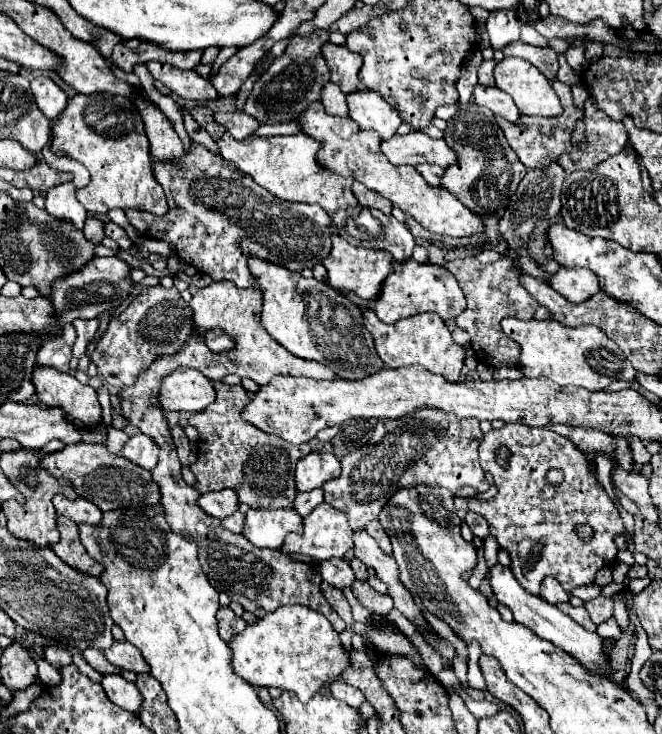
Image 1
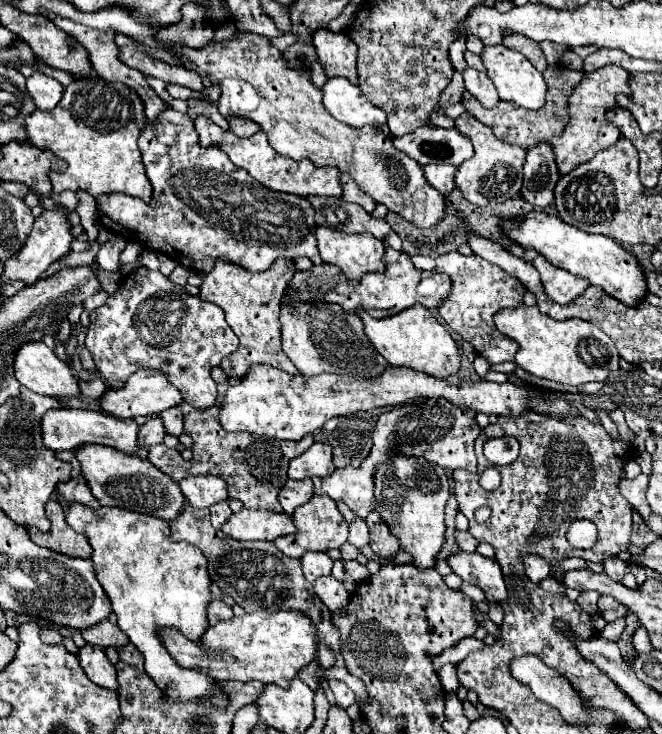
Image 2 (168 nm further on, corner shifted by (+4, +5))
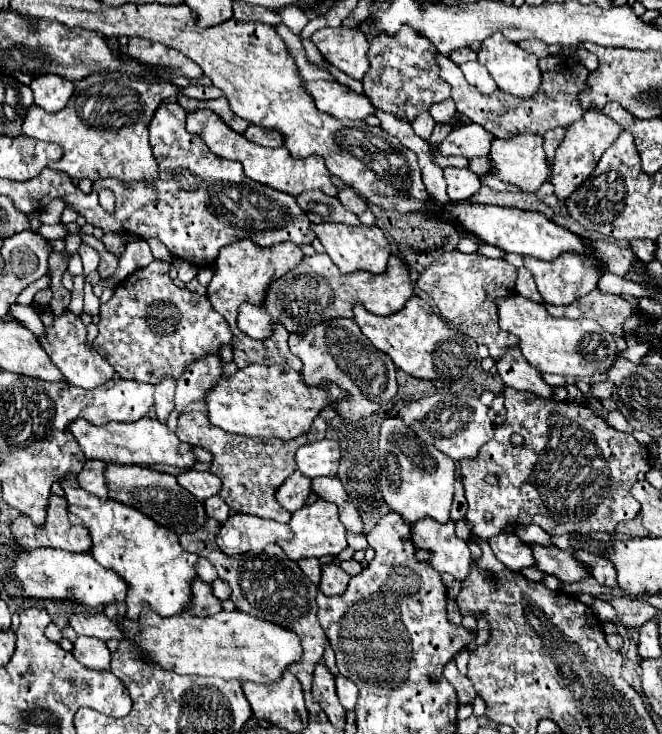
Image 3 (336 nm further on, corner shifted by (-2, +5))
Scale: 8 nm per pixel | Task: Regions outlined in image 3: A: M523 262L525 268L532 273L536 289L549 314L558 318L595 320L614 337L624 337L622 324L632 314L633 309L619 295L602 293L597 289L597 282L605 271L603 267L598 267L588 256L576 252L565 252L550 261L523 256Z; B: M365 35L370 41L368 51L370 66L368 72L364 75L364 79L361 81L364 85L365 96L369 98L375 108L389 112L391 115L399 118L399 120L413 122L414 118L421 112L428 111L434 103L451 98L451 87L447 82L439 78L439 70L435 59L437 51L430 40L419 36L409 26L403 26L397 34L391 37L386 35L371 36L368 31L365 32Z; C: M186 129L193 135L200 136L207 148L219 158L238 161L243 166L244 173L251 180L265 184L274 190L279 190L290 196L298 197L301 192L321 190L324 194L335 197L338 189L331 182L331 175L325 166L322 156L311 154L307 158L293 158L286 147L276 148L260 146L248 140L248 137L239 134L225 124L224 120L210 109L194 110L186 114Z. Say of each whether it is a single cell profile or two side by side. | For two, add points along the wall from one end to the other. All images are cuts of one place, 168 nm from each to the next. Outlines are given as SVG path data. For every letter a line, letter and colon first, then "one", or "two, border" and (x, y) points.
A: two, border (596, 289), (571, 303), (562, 305), (545, 304)
B: one
C: one

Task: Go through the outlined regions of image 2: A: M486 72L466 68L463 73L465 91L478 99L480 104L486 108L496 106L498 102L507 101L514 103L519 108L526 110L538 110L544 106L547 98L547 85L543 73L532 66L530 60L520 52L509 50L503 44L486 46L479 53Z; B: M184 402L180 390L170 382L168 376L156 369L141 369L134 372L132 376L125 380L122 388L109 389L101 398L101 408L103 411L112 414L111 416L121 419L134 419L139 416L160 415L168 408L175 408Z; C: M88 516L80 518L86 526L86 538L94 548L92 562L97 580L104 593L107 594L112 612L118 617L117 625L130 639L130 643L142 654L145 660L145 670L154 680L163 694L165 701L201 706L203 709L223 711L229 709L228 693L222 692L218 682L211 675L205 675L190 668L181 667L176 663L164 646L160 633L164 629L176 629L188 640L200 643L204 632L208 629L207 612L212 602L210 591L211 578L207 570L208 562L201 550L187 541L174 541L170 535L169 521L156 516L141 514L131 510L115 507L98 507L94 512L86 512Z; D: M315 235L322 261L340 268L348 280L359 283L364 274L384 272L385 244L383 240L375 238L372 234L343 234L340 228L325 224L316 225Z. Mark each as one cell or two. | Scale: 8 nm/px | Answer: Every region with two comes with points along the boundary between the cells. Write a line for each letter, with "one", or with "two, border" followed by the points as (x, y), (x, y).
A: two, border (486, 72), (495, 87), (500, 101)
B: one
C: one
D: one

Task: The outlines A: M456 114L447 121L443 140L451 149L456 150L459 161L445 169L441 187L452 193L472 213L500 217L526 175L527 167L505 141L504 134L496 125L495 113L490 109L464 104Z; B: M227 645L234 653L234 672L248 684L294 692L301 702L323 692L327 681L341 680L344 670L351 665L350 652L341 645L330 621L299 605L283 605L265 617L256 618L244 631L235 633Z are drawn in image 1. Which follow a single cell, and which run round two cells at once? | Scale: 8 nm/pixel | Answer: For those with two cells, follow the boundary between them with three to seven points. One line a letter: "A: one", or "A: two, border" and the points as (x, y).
A: one
B: one

